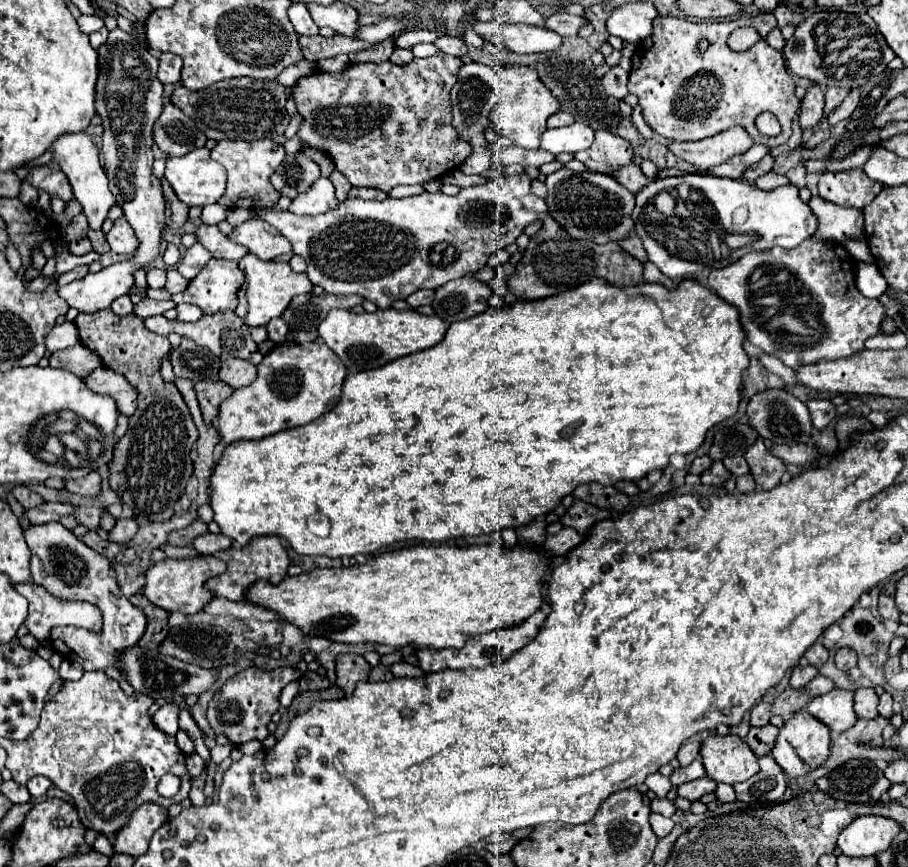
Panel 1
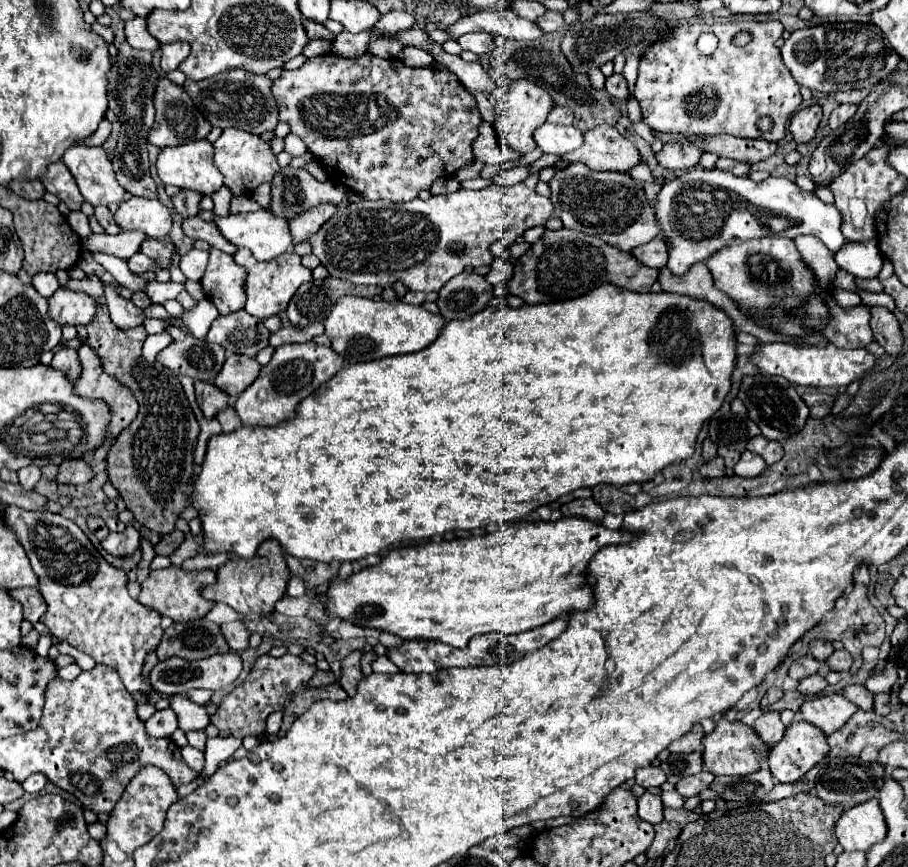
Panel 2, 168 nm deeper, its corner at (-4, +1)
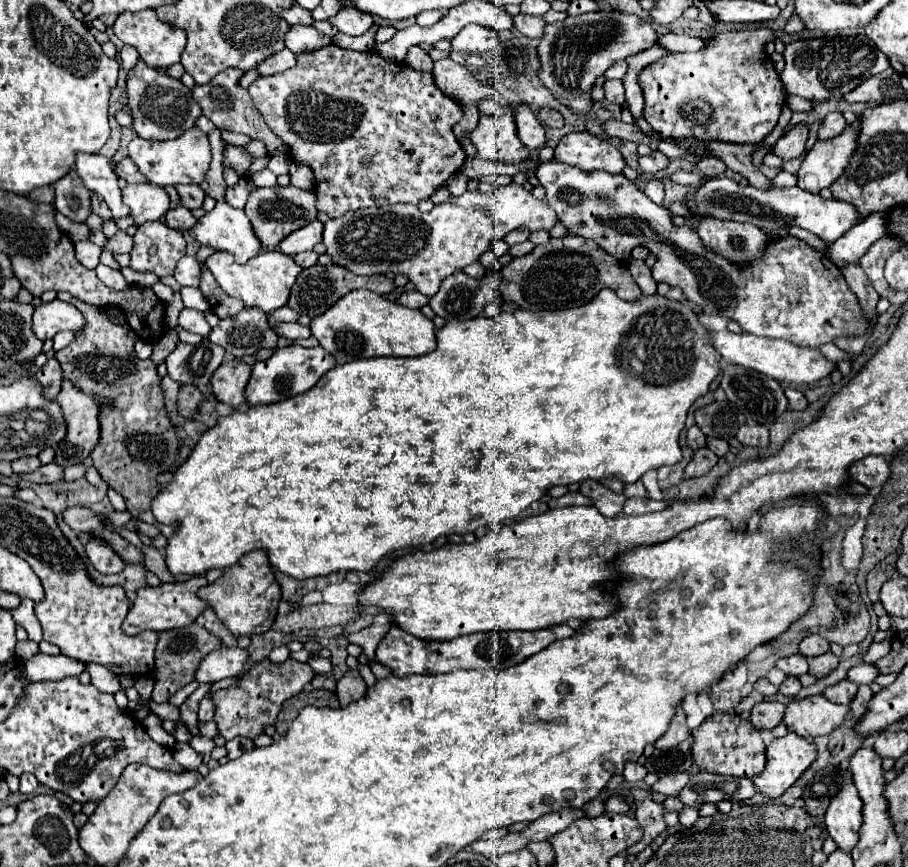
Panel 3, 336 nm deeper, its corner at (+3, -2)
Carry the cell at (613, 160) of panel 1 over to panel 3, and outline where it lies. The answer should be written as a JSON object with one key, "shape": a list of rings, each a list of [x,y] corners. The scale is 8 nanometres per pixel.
{"shape":[[[588,132],[566,134],[556,146],[554,160],[578,166],[582,170],[606,170],[610,174],[620,174],[626,166],[616,146]]]}

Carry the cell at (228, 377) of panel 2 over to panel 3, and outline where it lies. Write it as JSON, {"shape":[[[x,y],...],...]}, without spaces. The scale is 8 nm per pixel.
{"shape":[[[226,360],[212,376],[212,392],[218,396],[220,402],[238,408],[244,404],[244,388],[250,380],[252,366],[240,360]]]}

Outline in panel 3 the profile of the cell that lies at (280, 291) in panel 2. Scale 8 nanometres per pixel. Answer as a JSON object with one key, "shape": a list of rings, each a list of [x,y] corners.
{"shape":[[[264,250],[258,256],[250,258],[246,264],[236,264],[228,252],[214,252],[208,256],[206,266],[228,296],[242,298],[246,306],[258,306],[266,314],[282,308],[288,302],[290,290],[298,274],[302,272],[302,268],[292,260],[292,256],[286,256],[278,250]]]}

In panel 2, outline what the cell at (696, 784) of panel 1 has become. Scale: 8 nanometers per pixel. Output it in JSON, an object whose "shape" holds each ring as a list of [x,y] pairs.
{"shape":[[[701,771],[701,773],[697,773],[697,775],[689,775],[689,777],[685,777],[685,779],[681,779],[679,783],[677,783],[677,791],[685,797],[685,799],[689,799],[689,797],[693,797],[693,795],[699,795],[703,789],[707,789],[711,783],[713,783],[713,775],[709,773],[709,771]]]}

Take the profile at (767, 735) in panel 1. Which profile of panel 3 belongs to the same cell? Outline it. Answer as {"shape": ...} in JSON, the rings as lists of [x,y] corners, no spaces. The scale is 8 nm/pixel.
{"shape":[[[758,702],[750,710],[750,722],[762,732],[778,726],[782,722],[782,716],[784,716],[784,704],[780,702]]]}

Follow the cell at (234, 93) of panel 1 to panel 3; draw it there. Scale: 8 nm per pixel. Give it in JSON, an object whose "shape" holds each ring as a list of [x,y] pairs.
{"shape":[[[228,68],[224,72],[220,72],[214,80],[210,80],[208,84],[204,86],[194,86],[194,100],[198,100],[198,104],[202,106],[202,112],[206,118],[210,118],[214,122],[216,128],[220,130],[230,130],[230,132],[240,132],[240,134],[246,134],[250,138],[256,138],[256,140],[262,140],[262,142],[278,142],[280,146],[280,140],[270,132],[270,128],[266,126],[266,122],[262,120],[260,112],[254,108],[252,100],[250,100],[250,94],[248,90],[240,88],[238,86],[238,80],[242,78],[242,70],[238,68]]]}

